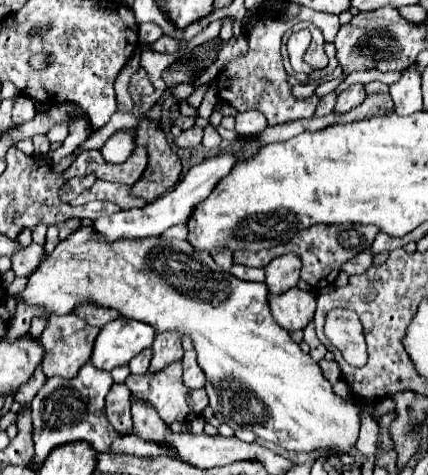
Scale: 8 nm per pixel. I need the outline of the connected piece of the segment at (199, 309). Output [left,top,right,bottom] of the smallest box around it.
[18,225,360,453]

